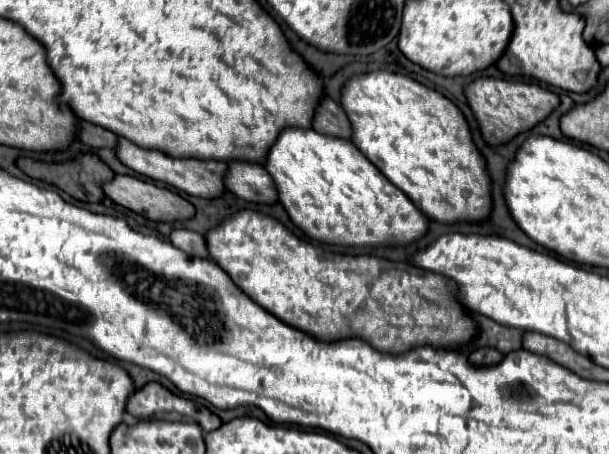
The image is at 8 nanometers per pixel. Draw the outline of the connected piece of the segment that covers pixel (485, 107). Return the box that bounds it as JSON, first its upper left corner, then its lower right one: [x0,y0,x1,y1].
[465,77,561,145]

